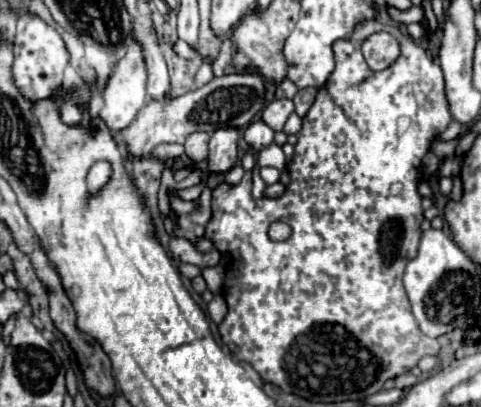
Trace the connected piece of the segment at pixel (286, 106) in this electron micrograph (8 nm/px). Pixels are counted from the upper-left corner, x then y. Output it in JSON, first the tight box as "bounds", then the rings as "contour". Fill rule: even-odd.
{"bounds":[262,99,294,131],"contour":[[[274,99],[266,105],[266,109],[262,113],[262,121],[268,127],[272,127],[274,131],[282,131],[284,123],[292,111],[294,111],[294,103],[290,99]]]}

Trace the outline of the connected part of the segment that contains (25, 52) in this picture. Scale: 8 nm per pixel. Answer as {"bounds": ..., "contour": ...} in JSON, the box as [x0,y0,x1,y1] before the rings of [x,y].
{"bounds":[14,15,68,101],"contour":[[[32,15],[18,17],[18,31],[14,39],[14,83],[28,101],[52,97],[64,81],[64,67],[68,65],[68,51],[60,35],[42,19]]]}

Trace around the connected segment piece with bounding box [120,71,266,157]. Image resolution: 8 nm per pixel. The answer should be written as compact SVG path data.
M226 73L222 77L214 77L208 85L188 91L186 95L174 97L174 99L164 99L164 103L160 101L152 101L150 105L146 105L138 117L120 133L124 145L130 149L130 153L134 153L136 157L148 157L156 145L160 143L184 143L186 137L194 131L208 131L212 133L214 129L222 129L222 127L244 127L248 125L254 115L266 105L266 79L260 73Z

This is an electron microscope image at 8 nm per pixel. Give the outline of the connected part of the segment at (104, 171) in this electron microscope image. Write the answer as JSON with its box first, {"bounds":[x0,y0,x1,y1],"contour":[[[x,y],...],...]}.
{"bounds":[88,161,112,193],"contour":[[[98,161],[98,163],[90,169],[90,173],[88,173],[88,187],[90,187],[90,191],[94,193],[94,191],[98,191],[102,185],[106,185],[108,179],[110,179],[110,175],[112,175],[110,163]]]}

